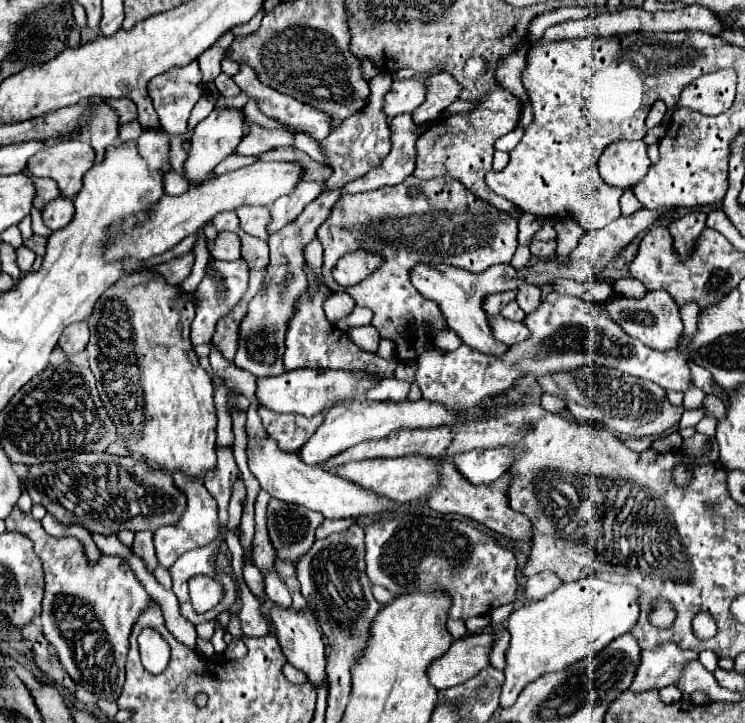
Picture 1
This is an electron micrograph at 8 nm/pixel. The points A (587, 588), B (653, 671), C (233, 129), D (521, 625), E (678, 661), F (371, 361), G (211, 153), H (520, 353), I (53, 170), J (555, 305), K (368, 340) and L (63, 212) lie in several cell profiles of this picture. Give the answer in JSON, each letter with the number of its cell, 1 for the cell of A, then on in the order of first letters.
{"A":1,"B":2,"C":3,"D":1,"E":2,"F":4,"G":3,"H":5,"I":6,"J":5,"K":7,"L":8}

